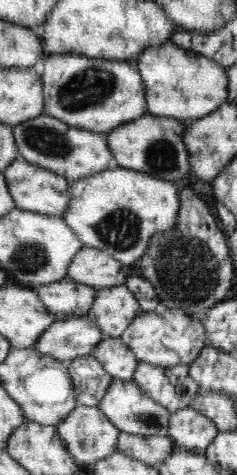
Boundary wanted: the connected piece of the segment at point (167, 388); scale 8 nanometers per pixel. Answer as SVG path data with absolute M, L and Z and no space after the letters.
M139 362L132 379L171 414L178 409L187 408L199 391L197 383L191 379L187 364L165 368Z

